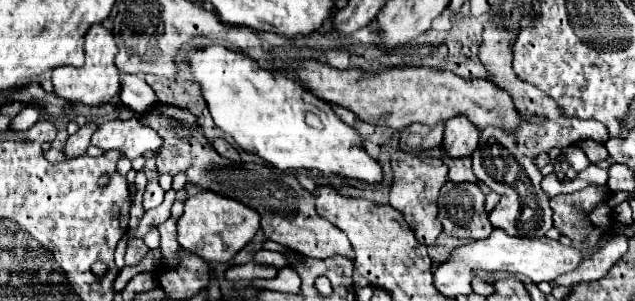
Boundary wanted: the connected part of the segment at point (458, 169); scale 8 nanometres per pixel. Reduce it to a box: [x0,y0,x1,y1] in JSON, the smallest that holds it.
[441,153,477,183]

